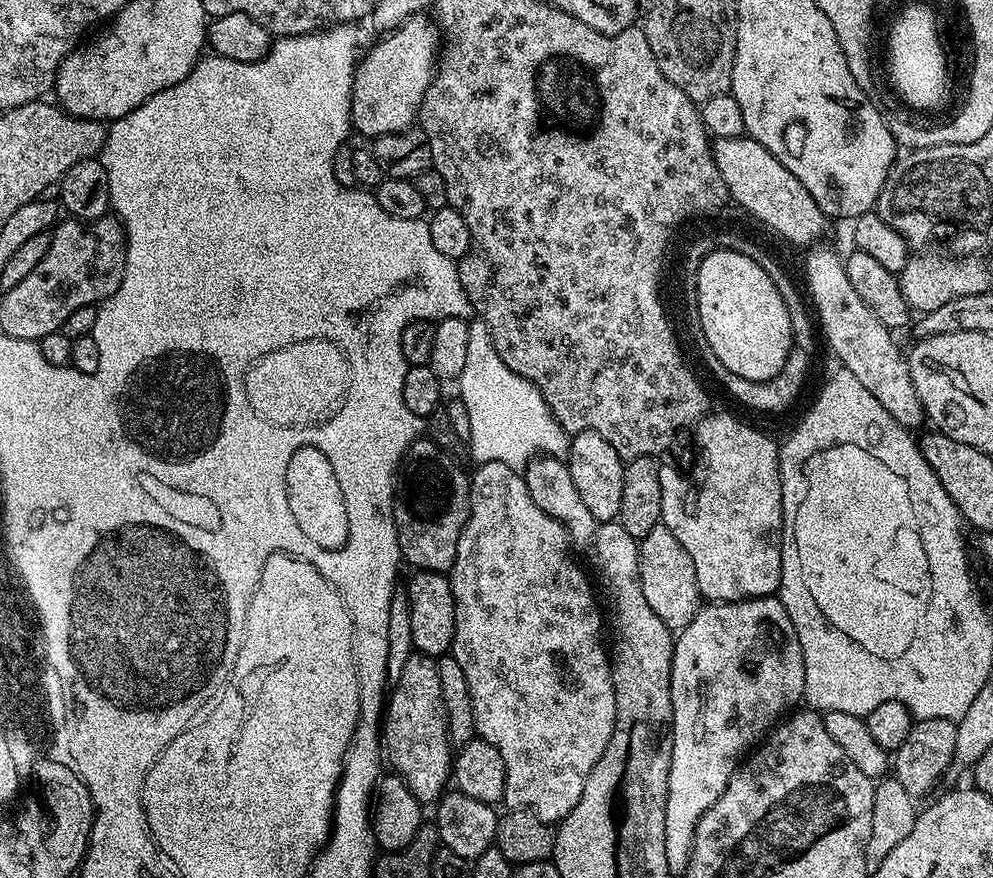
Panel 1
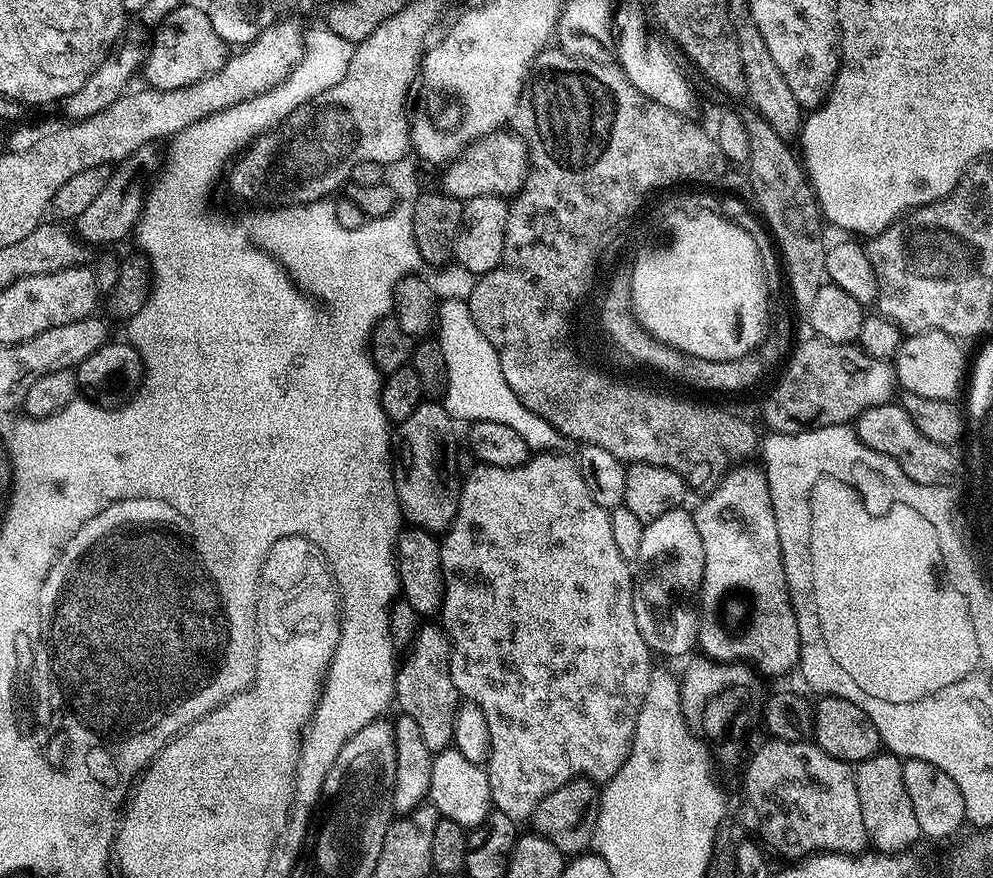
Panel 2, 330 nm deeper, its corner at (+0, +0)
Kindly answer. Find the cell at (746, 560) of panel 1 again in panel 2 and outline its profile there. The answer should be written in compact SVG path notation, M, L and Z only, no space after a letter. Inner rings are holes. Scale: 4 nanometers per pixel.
M752 462L725 472L724 479L694 508L704 551L698 648L707 659L747 662L765 677L780 676L799 665L798 622L782 566L768 479L763 467L748 463Z

